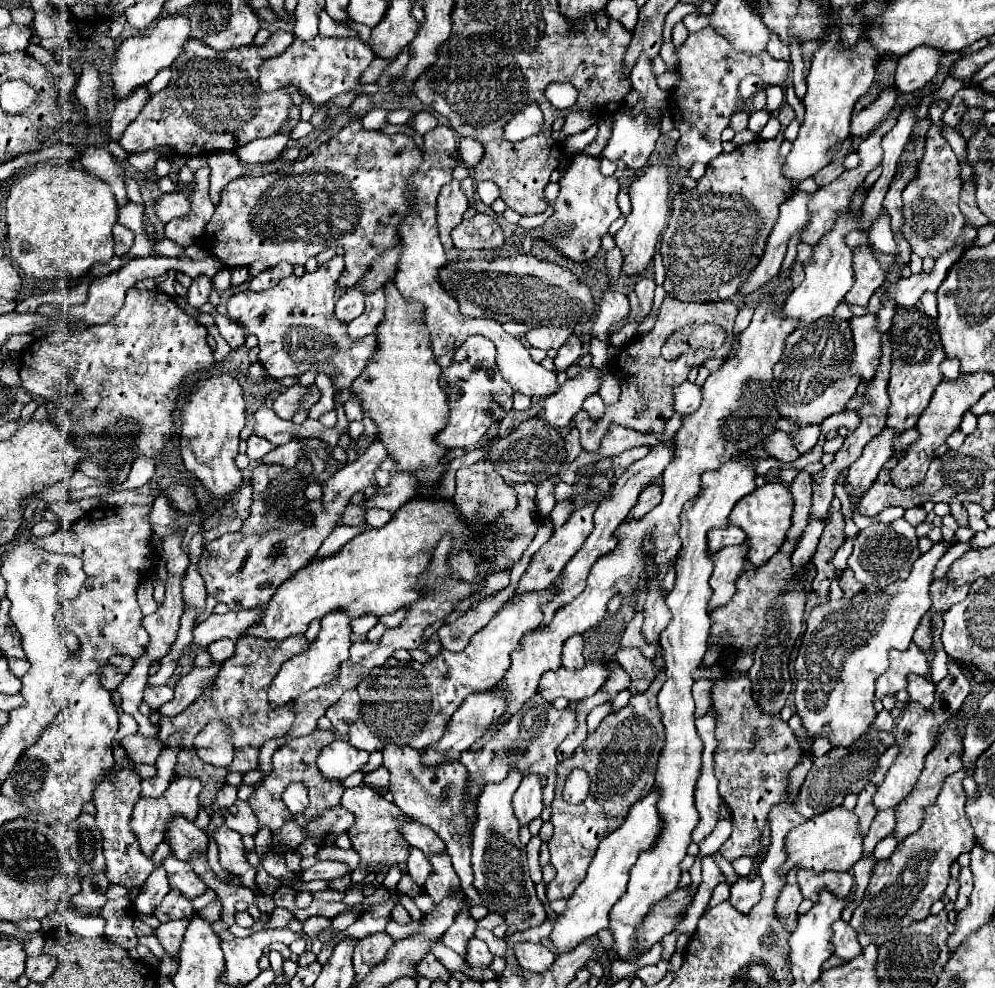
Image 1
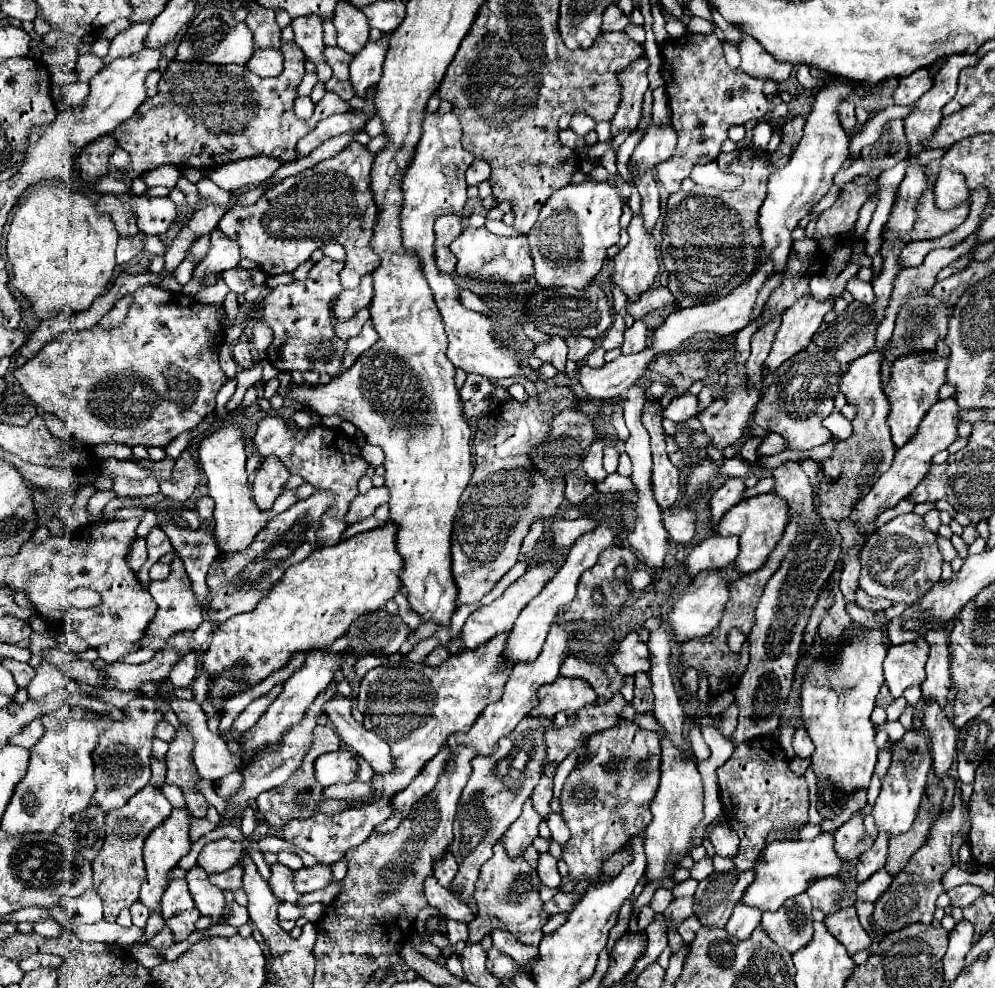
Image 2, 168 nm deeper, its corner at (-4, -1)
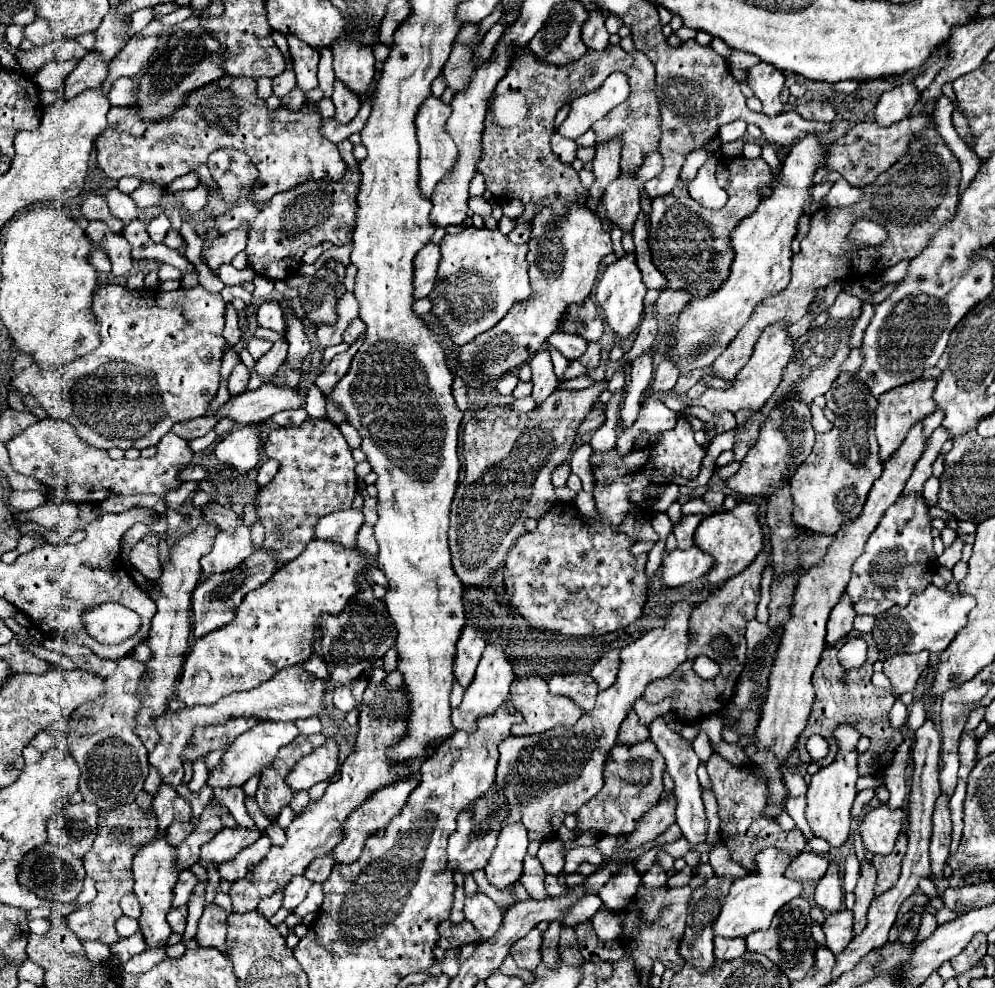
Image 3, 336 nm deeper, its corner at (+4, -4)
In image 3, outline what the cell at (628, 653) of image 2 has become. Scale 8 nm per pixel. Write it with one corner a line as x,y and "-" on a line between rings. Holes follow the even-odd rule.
611,650
607,652
603,658
599,658
599,662
591,668
591,676
597,680
599,690
609,688
615,680
617,680
617,672
621,666
621,658
619,658
619,650

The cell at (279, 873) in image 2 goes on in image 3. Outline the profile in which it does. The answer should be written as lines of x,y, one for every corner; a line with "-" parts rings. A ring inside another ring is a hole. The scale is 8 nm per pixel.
275,890
271,896
261,900
259,912
263,912
267,918
271,918
281,908
281,902
283,902
283,890

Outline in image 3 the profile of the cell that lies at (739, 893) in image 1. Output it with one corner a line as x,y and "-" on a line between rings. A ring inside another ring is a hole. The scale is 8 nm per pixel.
715,936
715,956
721,960
733,960
733,958
741,958
745,954
747,946
745,946
745,938
721,938

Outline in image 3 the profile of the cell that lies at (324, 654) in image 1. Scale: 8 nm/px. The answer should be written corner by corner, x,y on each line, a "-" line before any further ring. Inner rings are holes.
261,720
259,724
255,724
251,730
243,732
241,736
237,736
237,740
233,740
233,744
229,746
229,750
223,754
221,764
209,772
207,784
217,788
229,788
229,786
241,786
245,784
253,774
261,774
263,768
269,768
279,752
279,748
287,746
293,742
293,738
299,734
299,728
295,726
295,722
283,722
283,720

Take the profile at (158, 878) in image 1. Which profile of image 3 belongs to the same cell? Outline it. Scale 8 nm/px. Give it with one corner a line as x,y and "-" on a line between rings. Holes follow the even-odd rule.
137,930
133,936
129,936
129,938
121,938
117,944
113,944
111,954
113,954
119,962
127,962
131,956
141,954
141,952
145,952
145,950
147,950
147,944
145,944
143,932

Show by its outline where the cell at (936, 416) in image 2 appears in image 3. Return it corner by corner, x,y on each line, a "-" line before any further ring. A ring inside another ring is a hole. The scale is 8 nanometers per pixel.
917,422
909,430
909,434
903,440
903,444
899,446
899,450
893,452
891,458
885,462
885,470
883,470
881,478
873,484
873,490
867,496
861,516
857,516
853,522
841,526
841,530
835,534
833,544
829,546
827,556
821,560
821,564
817,564
817,568
811,568
811,572
807,572
795,588
791,618
783,626
785,628
783,640
777,650
777,662
773,664
773,672
769,678
769,696
765,700
765,708
761,710
763,714
761,714
761,720
757,726
759,756
755,754
751,758
751,762
761,768
761,772
757,772
757,776
765,776
765,780
769,780
769,790
773,792
773,804
769,804
769,812
773,812
775,816
781,814
781,810
783,810
781,804
787,796
787,790
781,782
781,766
785,764
785,758
789,756
789,752
795,748
795,742
801,736
801,732
805,730
805,724
807,724
807,718
811,712
811,704
813,704
813,696
815,696
811,676
813,676
813,670
825,648
825,624
827,624
829,612
839,602
841,594
845,592
845,586
851,578
851,568
853,568
857,556
863,554
869,534
877,528
885,510
899,500
899,494
903,492
905,482
909,480
923,450
925,450
923,424

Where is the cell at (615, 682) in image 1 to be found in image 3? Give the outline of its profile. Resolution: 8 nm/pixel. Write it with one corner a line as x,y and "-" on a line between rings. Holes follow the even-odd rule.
553,674
549,676
549,690
553,694
563,694
575,700
585,712
593,710
595,698
597,698
597,682
589,674

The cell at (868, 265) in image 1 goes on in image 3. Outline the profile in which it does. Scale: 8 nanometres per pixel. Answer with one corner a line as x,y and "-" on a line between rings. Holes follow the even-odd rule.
839,292
835,304
827,310
829,318
859,318
861,314
861,300
849,292

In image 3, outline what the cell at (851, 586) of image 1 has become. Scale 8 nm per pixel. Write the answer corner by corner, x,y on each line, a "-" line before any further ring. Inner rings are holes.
857,600
857,604
853,604
857,614
873,614
873,616
881,614
891,606
893,606
891,600

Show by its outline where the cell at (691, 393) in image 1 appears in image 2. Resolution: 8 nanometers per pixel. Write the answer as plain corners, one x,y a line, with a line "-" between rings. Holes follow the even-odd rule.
685,393
685,395
677,395
669,401
669,405
665,407
663,411
663,417
665,419
671,419
671,421
687,421
691,417
697,415
697,397
693,397
691,393

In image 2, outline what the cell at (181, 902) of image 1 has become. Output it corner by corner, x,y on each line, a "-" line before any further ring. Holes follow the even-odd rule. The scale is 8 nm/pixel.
173,879
169,889
165,891
163,895
163,901
161,901
161,909
163,909
163,919
169,919
173,917
177,911
183,911
183,909
193,909
195,907
195,901
193,897
189,895
189,889
185,885
185,879

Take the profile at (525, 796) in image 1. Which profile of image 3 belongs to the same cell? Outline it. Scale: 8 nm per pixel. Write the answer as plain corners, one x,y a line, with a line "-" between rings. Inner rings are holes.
523,822
503,826
493,856
485,866
489,882
501,890
509,884
515,884
521,876
525,854
527,854
527,830

